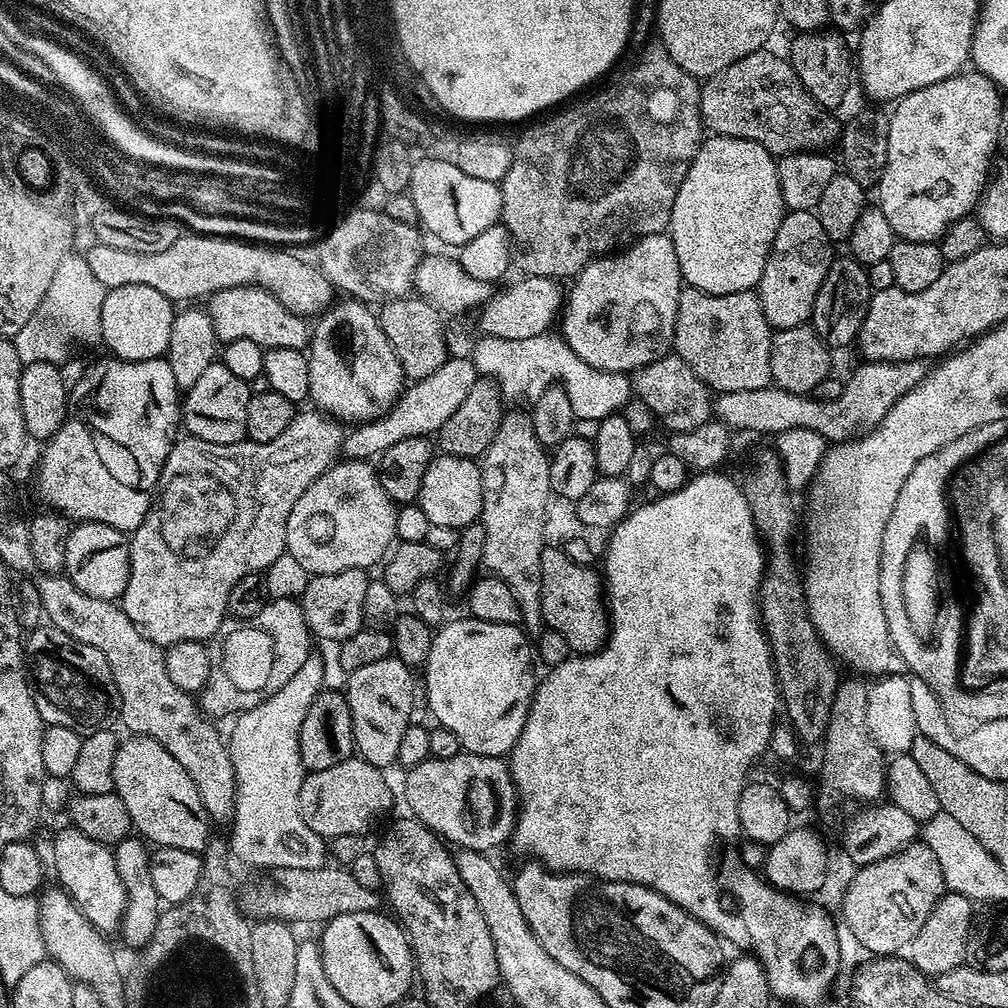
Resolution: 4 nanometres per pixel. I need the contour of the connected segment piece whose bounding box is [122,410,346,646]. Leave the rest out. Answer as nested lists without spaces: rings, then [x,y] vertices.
[[[319,410],[311,411],[297,411],[290,426],[286,426],[286,430],[282,430],[282,434],[278,434],[278,438],[274,438],[274,442],[256,444],[253,440],[245,438],[239,440],[237,444],[219,444],[218,442],[199,440],[196,436],[185,435],[172,445],[170,454],[164,463],[164,469],[160,472],[160,483],[152,507],[144,515],[142,526],[138,526],[130,536],[128,549],[130,574],[128,575],[128,586],[122,597],[122,607],[130,618],[130,622],[137,624],[140,631],[149,640],[153,640],[155,644],[161,646],[171,646],[187,640],[211,641],[212,636],[226,619],[230,590],[234,590],[234,586],[238,586],[238,582],[242,582],[242,578],[246,578],[246,574],[263,573],[278,557],[285,555],[286,522],[290,518],[290,510],[294,510],[294,502],[298,502],[298,498],[302,498],[302,494],[306,494],[308,487],[327,468],[332,467],[334,461],[341,455],[340,447],[346,433],[345,425],[337,417],[327,415]]]

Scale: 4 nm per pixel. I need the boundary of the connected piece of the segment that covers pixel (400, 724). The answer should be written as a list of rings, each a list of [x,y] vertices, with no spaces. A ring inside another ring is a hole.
[[[390,655],[382,662],[354,670],[347,677],[346,695],[354,722],[355,751],[361,759],[381,770],[388,770],[396,764],[402,734],[406,734],[408,725],[414,720],[412,703],[416,700],[418,684],[412,681],[412,672],[409,665]]]

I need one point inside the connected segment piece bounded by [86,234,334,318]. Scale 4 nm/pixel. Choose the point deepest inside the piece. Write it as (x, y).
(197, 265)

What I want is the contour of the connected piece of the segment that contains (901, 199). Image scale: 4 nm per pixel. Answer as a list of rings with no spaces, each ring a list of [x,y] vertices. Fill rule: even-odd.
[[[961,70],[956,75],[934,86],[922,86],[904,96],[891,109],[890,150],[886,158],[886,170],[878,185],[878,207],[886,214],[890,226],[900,240],[910,242],[936,242],[945,230],[963,216],[969,215],[980,202],[990,179],[992,155],[1000,140],[1001,89],[989,76],[979,70]]]

